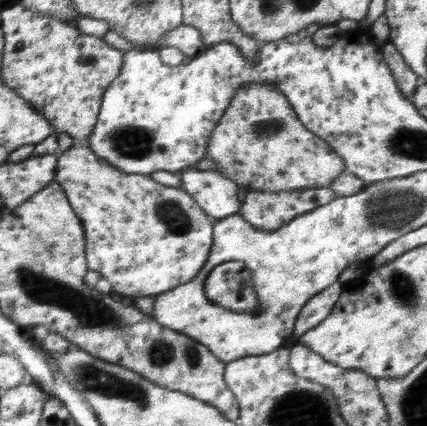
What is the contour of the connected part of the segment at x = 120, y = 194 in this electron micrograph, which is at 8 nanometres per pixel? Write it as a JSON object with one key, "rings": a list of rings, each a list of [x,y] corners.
{"rings":[[[85,146],[69,147],[65,152],[61,152],[57,160],[54,181],[58,182],[59,186],[62,186],[62,189],[66,191],[66,197],[71,198],[71,206],[75,206],[75,210],[79,210],[79,218],[83,218],[83,222],[87,222],[87,266],[91,266],[91,270],[99,272],[103,278],[107,278],[111,282],[113,296],[133,296],[136,298],[166,293],[168,290],[186,285],[187,282],[193,280],[209,260],[214,244],[214,220],[198,205],[195,198],[181,187],[165,186],[153,180],[150,175],[123,172]]]}

